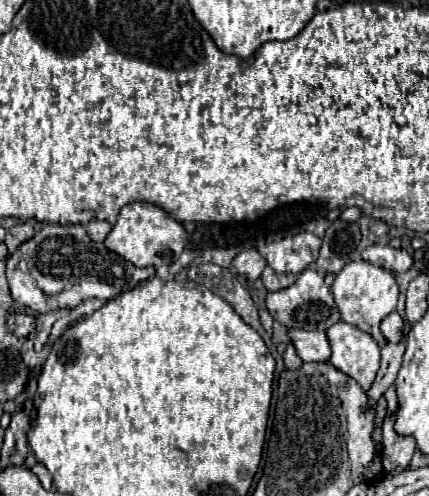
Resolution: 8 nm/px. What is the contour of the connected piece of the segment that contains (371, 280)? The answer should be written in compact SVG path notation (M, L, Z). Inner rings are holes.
M351 260L335 276L331 292L335 296L335 304L339 308L341 320L351 324L351 326L357 326L359 330L363 330L367 334L371 334L379 346L385 346L385 336L381 334L379 324L387 314L391 314L397 308L399 288L397 288L395 276L389 270L373 266L365 260Z

